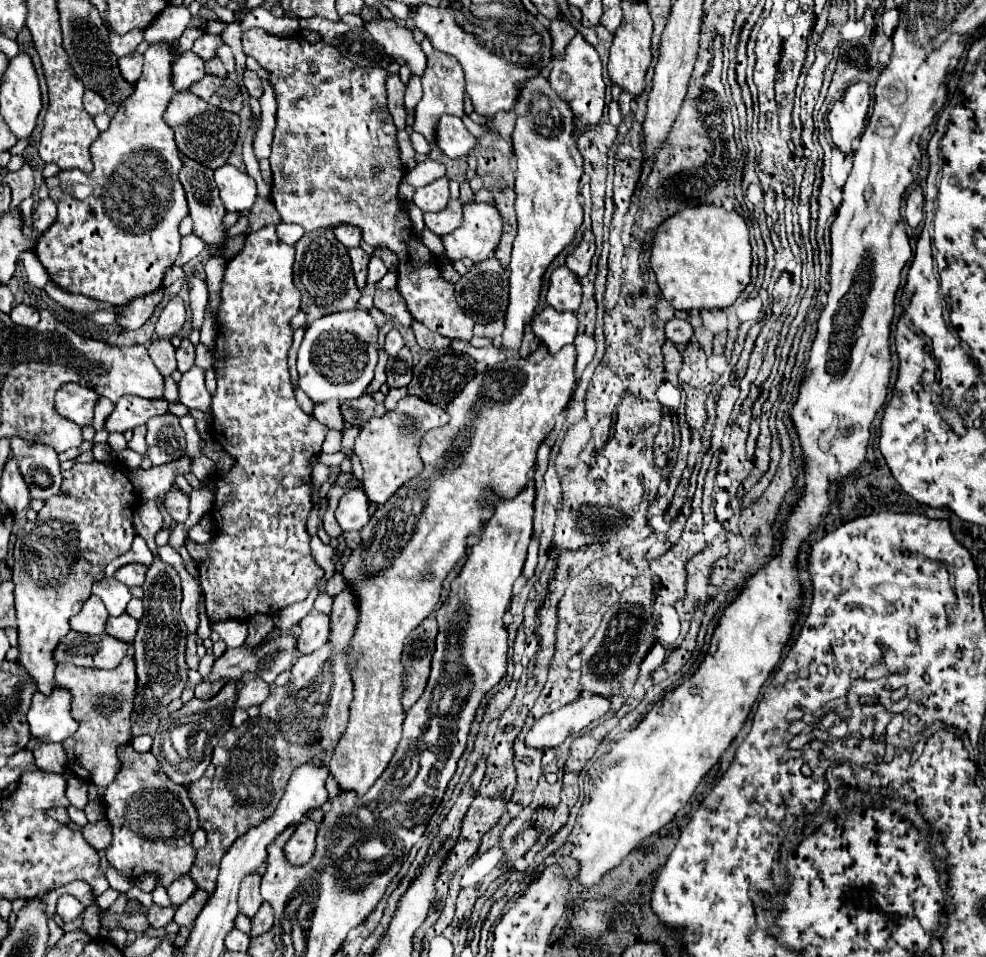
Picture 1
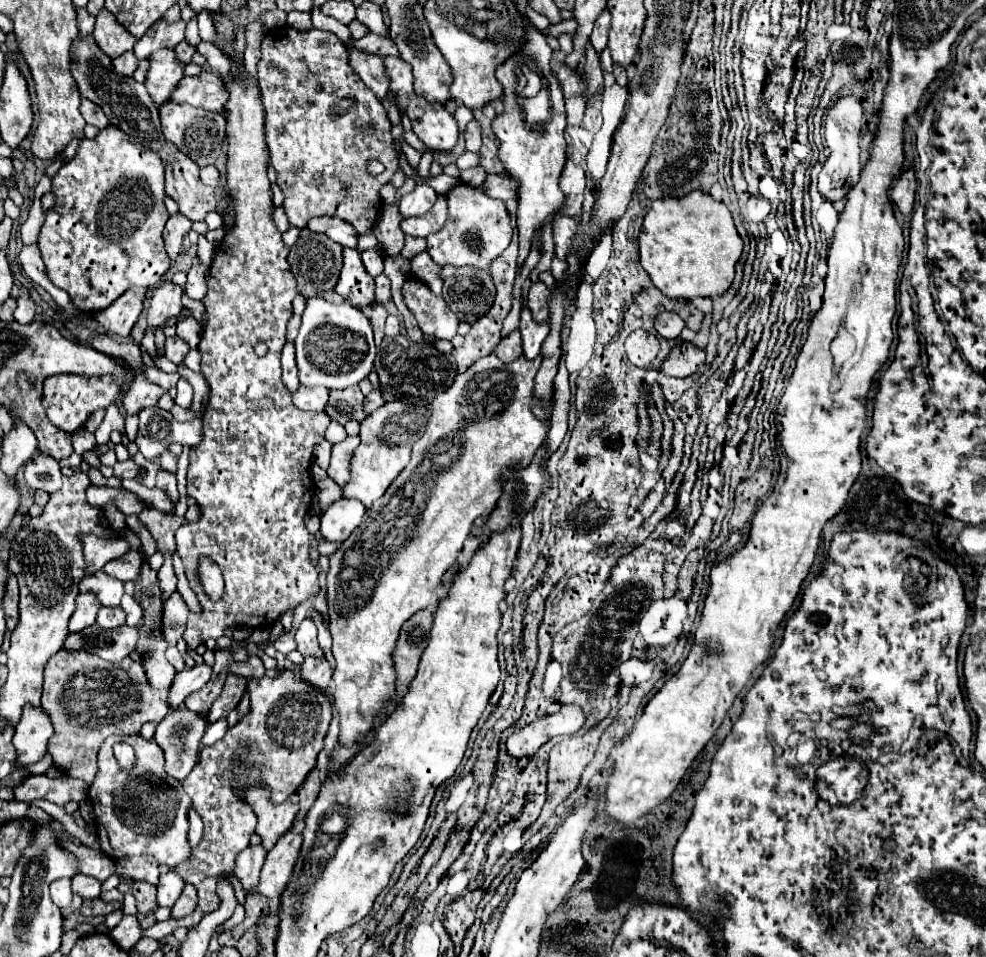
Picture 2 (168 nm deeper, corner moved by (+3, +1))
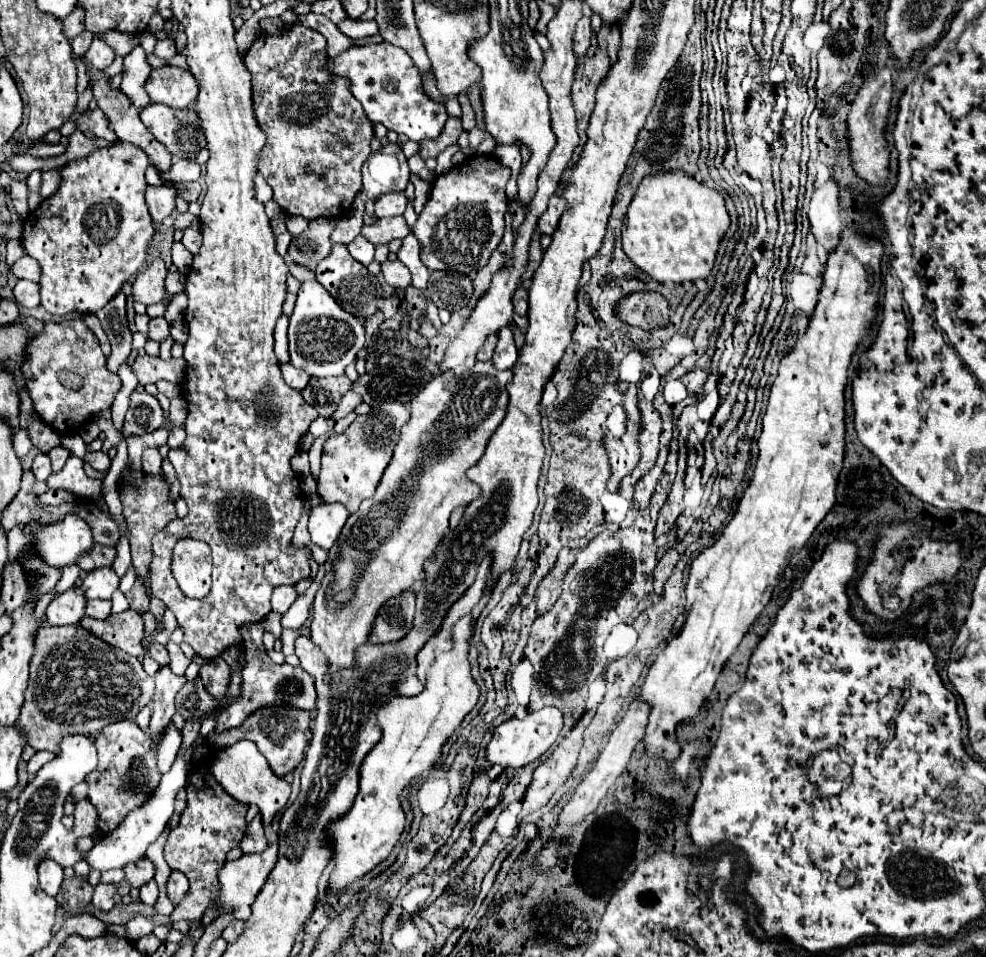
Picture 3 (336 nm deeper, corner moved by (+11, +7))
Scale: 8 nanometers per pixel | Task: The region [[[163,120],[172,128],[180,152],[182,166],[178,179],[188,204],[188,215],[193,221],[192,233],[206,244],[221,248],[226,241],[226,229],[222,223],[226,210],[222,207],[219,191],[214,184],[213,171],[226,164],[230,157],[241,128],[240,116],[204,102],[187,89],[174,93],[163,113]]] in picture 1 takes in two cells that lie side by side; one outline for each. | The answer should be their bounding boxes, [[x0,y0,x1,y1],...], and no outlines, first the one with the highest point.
[[163,89,241,171],[179,153,226,247]]

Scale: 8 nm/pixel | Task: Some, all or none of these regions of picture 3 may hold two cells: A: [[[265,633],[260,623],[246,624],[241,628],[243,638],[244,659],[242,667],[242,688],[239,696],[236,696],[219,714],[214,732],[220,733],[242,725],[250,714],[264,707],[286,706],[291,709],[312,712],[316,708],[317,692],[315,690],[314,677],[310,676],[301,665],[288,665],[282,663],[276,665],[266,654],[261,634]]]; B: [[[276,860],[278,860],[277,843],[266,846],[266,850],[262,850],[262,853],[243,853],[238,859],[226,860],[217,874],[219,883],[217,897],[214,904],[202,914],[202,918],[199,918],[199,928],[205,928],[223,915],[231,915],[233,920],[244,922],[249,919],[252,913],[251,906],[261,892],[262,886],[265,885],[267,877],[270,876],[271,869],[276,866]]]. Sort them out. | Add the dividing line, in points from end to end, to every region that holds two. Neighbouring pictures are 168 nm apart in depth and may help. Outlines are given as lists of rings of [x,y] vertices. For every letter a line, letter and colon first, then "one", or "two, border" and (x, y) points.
A: one
B: one

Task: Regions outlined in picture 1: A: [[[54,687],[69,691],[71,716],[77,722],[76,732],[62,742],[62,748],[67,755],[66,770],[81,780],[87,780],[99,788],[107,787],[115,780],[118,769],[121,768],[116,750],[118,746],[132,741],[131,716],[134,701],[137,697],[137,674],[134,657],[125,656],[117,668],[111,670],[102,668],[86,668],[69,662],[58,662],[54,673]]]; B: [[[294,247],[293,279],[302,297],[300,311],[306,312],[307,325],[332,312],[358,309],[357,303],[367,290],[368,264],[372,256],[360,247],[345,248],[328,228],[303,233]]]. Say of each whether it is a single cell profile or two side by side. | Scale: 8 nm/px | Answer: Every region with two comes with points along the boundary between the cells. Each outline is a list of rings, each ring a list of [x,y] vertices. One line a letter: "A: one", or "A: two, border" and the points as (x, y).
A: one
B: two, border (348, 249), (347, 253), (354, 282), (356, 287), (362, 292)

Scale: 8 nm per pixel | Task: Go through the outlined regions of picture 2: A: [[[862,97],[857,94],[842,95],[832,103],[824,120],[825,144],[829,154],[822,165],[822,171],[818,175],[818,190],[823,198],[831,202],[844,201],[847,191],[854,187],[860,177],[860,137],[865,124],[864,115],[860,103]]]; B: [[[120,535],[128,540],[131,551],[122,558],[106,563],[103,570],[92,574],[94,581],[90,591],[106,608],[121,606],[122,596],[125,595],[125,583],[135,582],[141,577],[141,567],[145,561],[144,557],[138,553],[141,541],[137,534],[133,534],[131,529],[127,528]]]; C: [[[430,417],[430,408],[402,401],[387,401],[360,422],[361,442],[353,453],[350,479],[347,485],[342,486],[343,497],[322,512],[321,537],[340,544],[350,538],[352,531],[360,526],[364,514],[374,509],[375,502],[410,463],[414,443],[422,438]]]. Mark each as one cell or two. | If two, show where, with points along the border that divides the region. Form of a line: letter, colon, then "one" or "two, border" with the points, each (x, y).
A: one
B: two, border (102, 570), (118, 578), (124, 584)
C: two, border (343, 496), (356, 498), (368, 509)

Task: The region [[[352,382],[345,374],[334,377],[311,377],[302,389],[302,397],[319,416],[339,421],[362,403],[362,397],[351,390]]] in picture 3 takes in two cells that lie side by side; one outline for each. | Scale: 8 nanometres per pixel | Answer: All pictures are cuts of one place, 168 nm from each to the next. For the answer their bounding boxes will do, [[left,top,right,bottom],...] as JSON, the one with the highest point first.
[[301,374,352,418],[331,390,362,421]]

